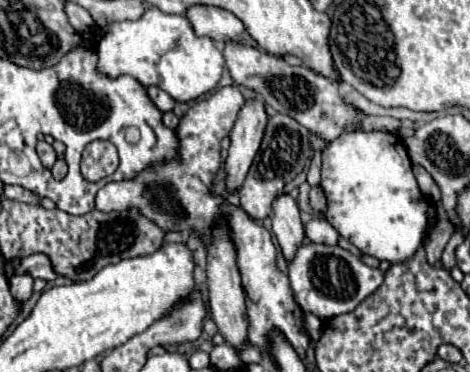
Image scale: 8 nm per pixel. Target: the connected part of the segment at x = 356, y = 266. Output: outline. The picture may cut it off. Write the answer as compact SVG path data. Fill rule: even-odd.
M306 243L296 251L294 259L288 261L288 281L302 311L328 321L336 315L352 311L362 299L374 293L382 285L384 275L380 269L364 265L356 255L338 245Z

